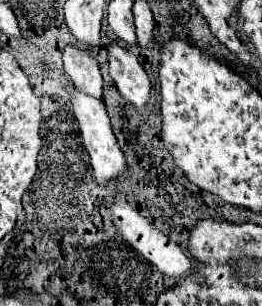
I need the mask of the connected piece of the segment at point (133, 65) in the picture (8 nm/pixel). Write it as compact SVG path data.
M111 43L107 47L107 63L109 63L109 75L111 79L115 81L119 93L135 105L137 111L143 111L149 103L149 89L151 89L151 83L149 83L149 77L147 73L143 71L139 59L119 47L117 43Z

